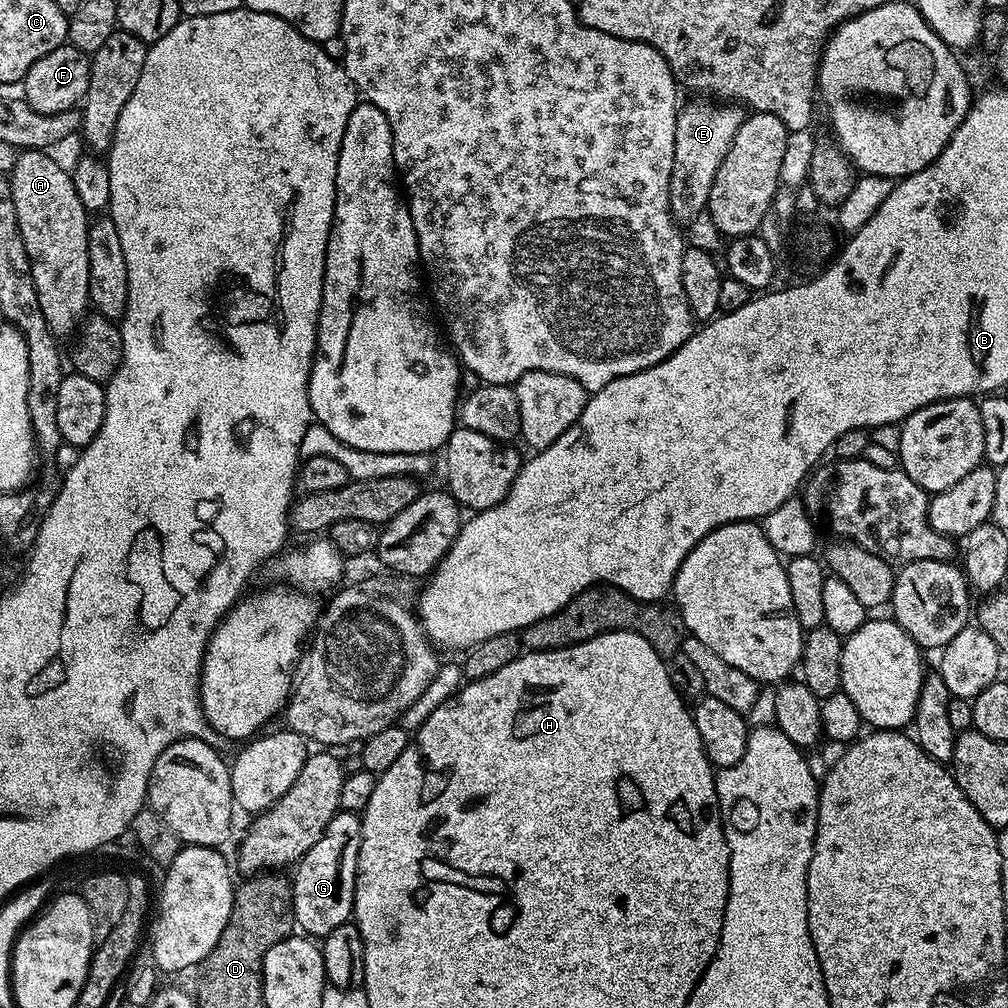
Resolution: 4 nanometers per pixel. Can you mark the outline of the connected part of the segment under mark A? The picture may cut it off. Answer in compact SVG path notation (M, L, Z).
M38 149L21 151L14 162L14 170L10 174L10 183L12 185L12 197L14 198L14 210L18 218L18 230L22 234L22 242L26 246L26 254L30 258L30 270L32 271L34 290L38 294L38 306L42 306L42 315L46 317L46 326L50 326L50 330L56 337L64 338L64 336L68 335L71 337L73 333L81 327L82 321L85 319L86 313L90 308L90 301L88 299L88 291L90 290L90 254L86 246L90 214L82 206L82 198L78 198L78 190L72 181L71 171L69 171L67 167L64 169L63 166L50 155L52 154Z

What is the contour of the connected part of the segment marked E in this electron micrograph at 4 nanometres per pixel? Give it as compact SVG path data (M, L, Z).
M704 98L697 100L700 100L697 104L685 108L683 105L676 114L670 210L677 222L689 222L707 209L714 174L718 174L718 166L722 166L722 158L726 158L726 150L730 150L730 142L734 142L734 134L738 134L738 126L742 126L746 115L740 106L717 106Z

